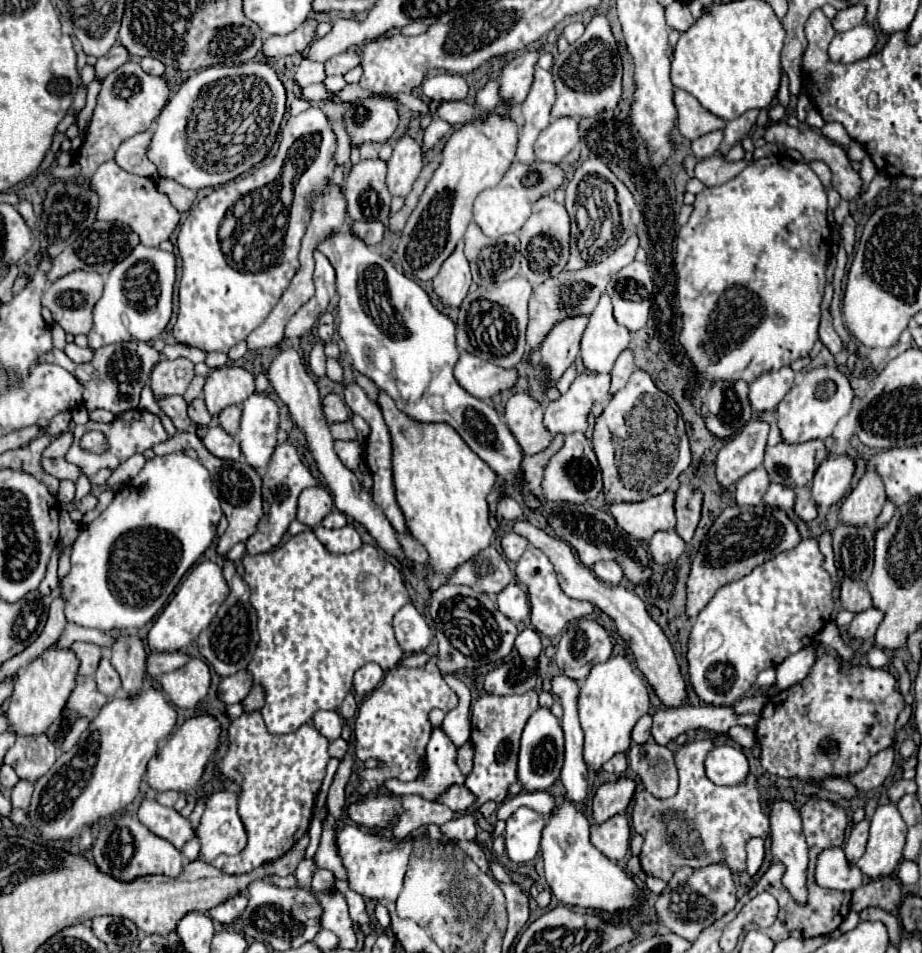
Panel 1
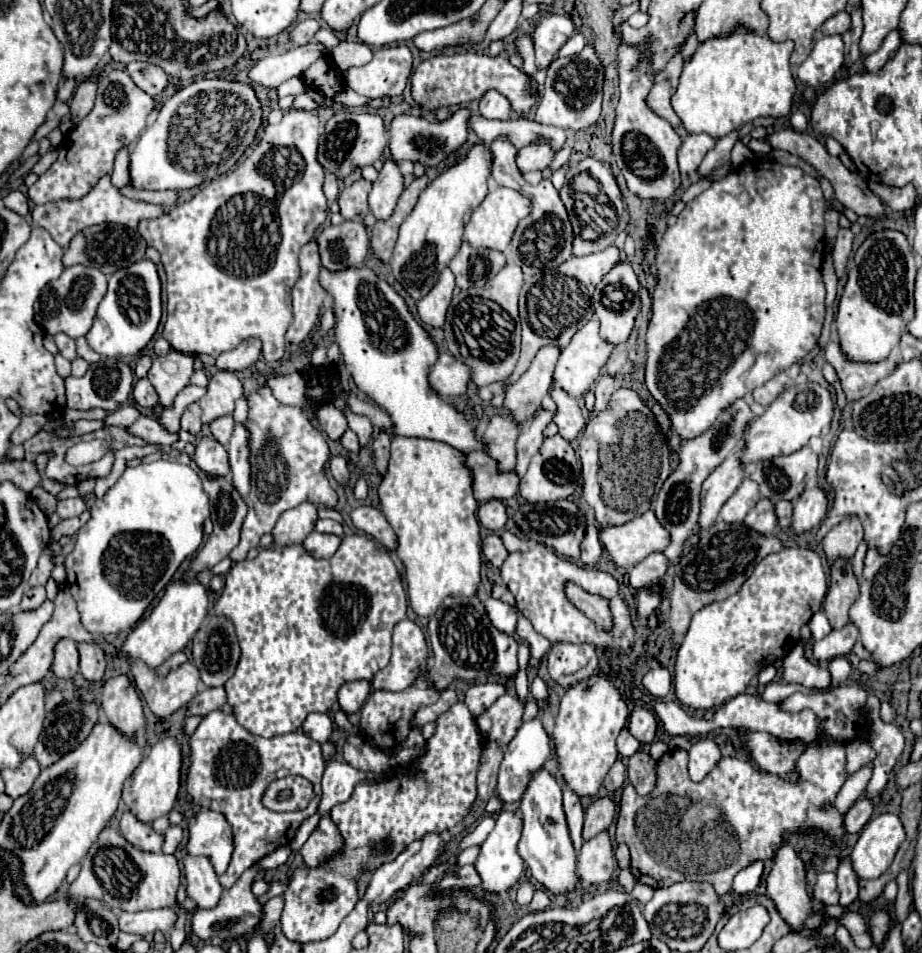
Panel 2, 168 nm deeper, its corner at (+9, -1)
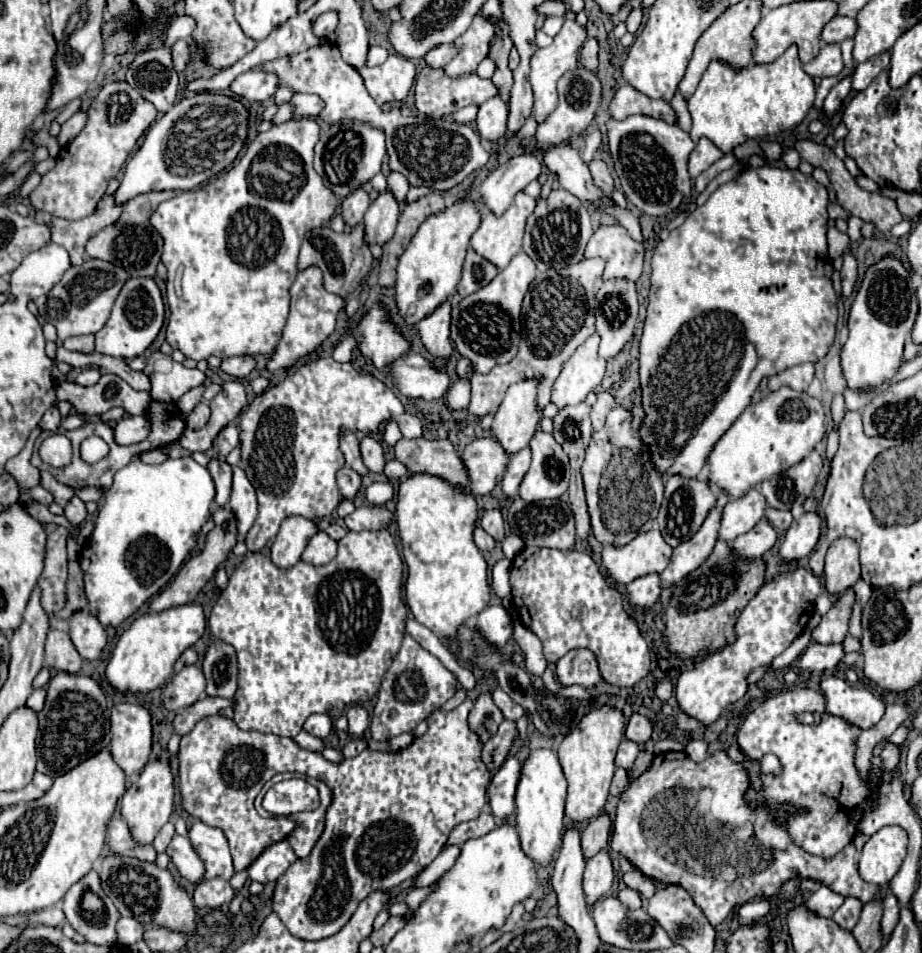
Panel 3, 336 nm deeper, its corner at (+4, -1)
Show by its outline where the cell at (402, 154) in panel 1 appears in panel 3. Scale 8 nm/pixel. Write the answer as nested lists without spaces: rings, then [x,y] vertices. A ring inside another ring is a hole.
[[[391,190],[381,192],[369,206],[365,214],[365,240],[367,244],[385,244],[393,238],[395,224],[399,218],[399,202]]]

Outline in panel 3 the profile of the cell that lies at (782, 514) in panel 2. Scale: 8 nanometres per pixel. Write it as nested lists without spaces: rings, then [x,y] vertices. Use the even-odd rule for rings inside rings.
[[[767,508],[767,510],[765,510],[765,516],[767,516],[767,520],[769,520],[779,532],[785,532],[785,530],[791,526],[791,522],[793,522],[793,516],[791,516],[789,510]]]

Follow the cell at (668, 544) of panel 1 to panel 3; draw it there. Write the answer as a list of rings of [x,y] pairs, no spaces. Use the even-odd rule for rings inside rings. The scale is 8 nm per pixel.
[[[645,574],[637,580],[633,580],[627,586],[629,602],[633,606],[641,608],[653,608],[653,604],[659,600],[661,594],[661,576],[659,574]]]

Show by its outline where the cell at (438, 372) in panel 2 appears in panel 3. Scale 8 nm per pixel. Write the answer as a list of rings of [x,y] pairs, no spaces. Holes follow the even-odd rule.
[[[407,354],[405,358],[399,358],[389,368],[389,374],[401,394],[423,400],[443,398],[451,382],[447,370],[435,368],[433,358],[421,354]]]

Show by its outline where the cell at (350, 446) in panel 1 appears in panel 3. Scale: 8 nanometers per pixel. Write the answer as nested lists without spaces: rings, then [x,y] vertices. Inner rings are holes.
[[[343,466],[339,472],[337,472],[337,484],[339,484],[339,490],[343,494],[343,498],[353,498],[361,486],[361,476],[351,468],[351,466]]]

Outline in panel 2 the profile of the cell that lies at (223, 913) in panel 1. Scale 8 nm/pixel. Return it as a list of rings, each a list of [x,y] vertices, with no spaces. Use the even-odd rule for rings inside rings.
[[[186,854],[182,860],[182,866],[184,866],[188,898],[196,900],[198,908],[216,906],[224,890],[218,882],[218,876],[214,874],[214,868],[208,862],[208,858]]]

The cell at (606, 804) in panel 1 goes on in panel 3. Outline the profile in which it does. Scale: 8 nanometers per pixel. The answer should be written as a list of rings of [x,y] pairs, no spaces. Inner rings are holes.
[[[607,812],[599,814],[597,818],[591,818],[587,828],[581,832],[581,848],[585,858],[591,858],[599,850],[603,850],[609,844],[611,834],[611,818]]]

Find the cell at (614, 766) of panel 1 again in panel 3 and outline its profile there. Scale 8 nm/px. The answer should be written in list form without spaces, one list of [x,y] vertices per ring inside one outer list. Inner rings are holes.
[[[617,768],[615,776],[613,776],[613,784],[611,784],[611,796],[619,796],[625,790],[625,786],[629,786],[627,770],[625,768]]]

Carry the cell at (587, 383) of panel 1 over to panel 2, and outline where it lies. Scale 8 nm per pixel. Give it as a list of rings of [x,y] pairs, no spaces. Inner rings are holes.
[[[540,410],[530,422],[526,422],[522,428],[520,428],[520,436],[516,440],[516,466],[512,468],[518,478],[522,478],[528,470],[528,464],[530,464],[530,458],[538,452],[538,448],[542,446],[542,430],[546,428],[546,424],[554,418],[554,412],[546,412],[546,410]]]

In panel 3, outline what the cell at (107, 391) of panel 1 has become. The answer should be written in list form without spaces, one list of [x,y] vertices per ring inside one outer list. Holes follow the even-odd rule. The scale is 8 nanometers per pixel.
[[[109,372],[101,374],[93,386],[65,380],[57,386],[57,398],[69,402],[81,416],[99,416],[115,406],[121,406],[127,414],[147,414],[151,404],[149,392],[137,392],[123,378]]]

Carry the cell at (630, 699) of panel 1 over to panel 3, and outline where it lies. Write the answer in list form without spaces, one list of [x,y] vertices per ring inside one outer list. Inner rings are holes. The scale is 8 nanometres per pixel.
[[[601,704],[587,714],[583,714],[577,724],[567,732],[567,736],[559,744],[559,762],[563,768],[563,774],[567,778],[569,790],[567,790],[567,806],[565,816],[569,822],[577,824],[583,820],[589,820],[593,816],[599,816],[603,810],[611,778],[615,772],[615,754],[617,746],[625,736],[627,720],[623,712],[611,704]]]

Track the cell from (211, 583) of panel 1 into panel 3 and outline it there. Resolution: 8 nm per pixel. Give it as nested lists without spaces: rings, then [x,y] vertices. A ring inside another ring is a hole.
[[[191,602],[161,612],[147,612],[121,634],[105,674],[109,682],[121,692],[155,690],[171,678],[175,660],[181,656],[183,650],[193,646],[203,636],[203,632],[205,632],[205,612],[201,604]]]

